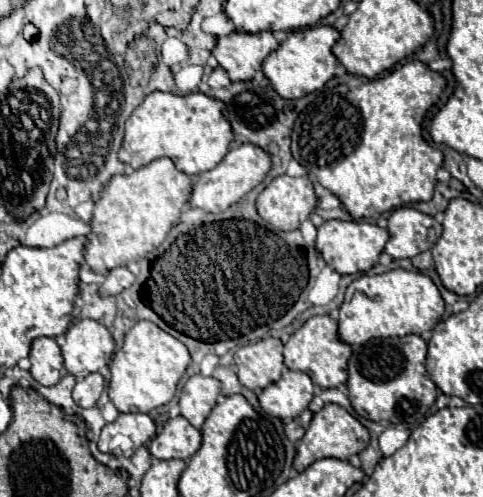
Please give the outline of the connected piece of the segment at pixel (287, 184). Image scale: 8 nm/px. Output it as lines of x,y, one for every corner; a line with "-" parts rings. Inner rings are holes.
277,176
257,196
255,208
259,216
277,230
297,230
315,210
317,196
309,178

